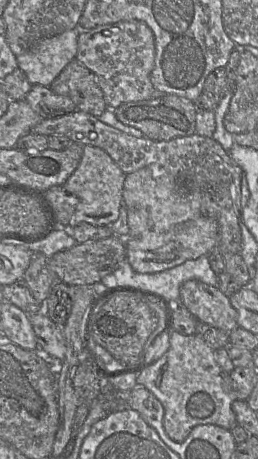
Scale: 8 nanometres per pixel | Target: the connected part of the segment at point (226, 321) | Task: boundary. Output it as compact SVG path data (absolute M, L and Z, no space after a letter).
M197 279L185 281L180 287L179 304L197 320L213 327L227 332L238 327L237 311L218 286Z

